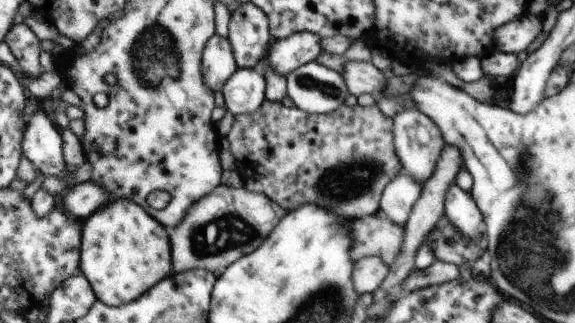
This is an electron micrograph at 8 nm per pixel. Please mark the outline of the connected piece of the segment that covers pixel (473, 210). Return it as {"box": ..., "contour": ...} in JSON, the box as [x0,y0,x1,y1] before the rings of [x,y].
{"box":[445,183,486,246],"contour":[[[452,183],[446,191],[445,215],[464,237],[486,246],[486,223],[482,214],[471,194],[456,183]]]}

